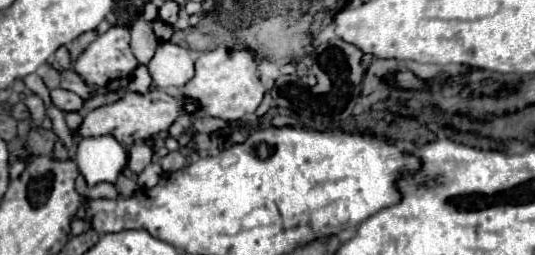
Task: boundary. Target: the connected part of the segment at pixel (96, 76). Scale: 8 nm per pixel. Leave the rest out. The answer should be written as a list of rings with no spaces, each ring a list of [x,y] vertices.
[[[110,27],[106,33],[102,33],[82,55],[76,59],[76,65],[72,63],[74,71],[80,75],[80,79],[92,87],[92,89],[102,89],[102,91],[118,91],[122,87],[122,81],[128,79],[134,69],[138,67],[138,61],[134,53],[130,51],[130,33],[126,27]]]

